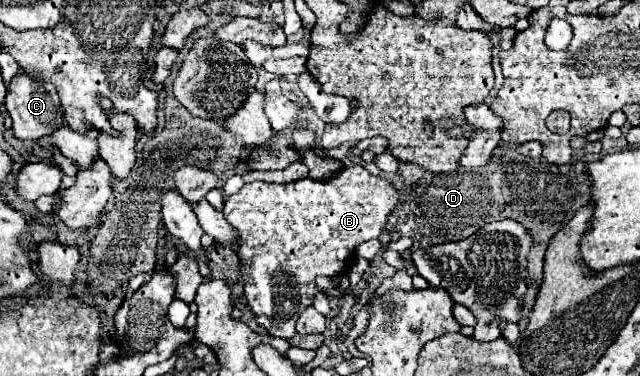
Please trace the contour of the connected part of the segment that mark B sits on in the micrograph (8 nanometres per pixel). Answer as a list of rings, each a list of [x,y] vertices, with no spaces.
[[[347,165],[327,181],[313,181],[307,177],[287,185],[263,181],[245,183],[239,193],[227,197],[223,213],[239,235],[237,255],[241,261],[241,277],[245,281],[245,297],[255,313],[257,325],[263,327],[271,337],[289,341],[293,347],[317,351],[323,345],[323,337],[305,337],[295,331],[297,317],[311,305],[313,295],[319,293],[315,279],[319,275],[337,277],[345,273],[351,259],[355,259],[357,245],[381,235],[397,203],[399,199],[395,187],[385,179],[373,177],[361,165]]]

